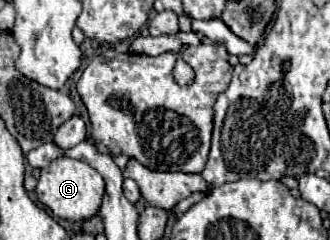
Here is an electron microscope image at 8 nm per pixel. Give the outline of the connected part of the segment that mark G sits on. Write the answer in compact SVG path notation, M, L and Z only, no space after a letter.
M67 156L55 158L55 162L45 166L40 171L39 182L37 182L37 188L35 188L37 200L45 208L49 208L53 216L65 218L65 220L71 220L71 222L81 222L81 220L95 216L99 212L103 192L105 192L103 176L95 168L87 166L87 162L73 160L73 158L67 158Z

